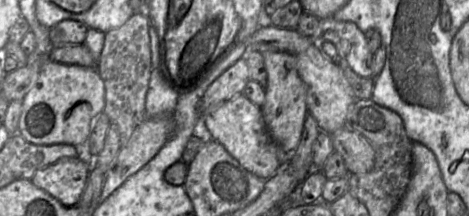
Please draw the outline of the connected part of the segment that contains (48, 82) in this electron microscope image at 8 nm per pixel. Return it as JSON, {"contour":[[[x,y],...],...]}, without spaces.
{"contour":[[[49,56],[22,103],[18,133],[24,139],[36,145],[71,144],[78,149],[80,159],[93,165],[88,137],[93,122],[105,107],[105,86],[96,67],[58,63]]]}

